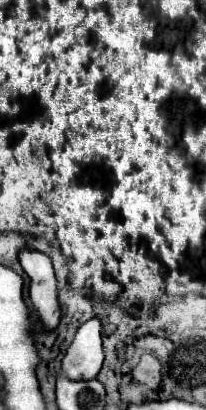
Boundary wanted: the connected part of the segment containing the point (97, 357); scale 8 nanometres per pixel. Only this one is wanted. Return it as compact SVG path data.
M99 319L85 321L67 353L61 361L61 371L65 377L81 381L81 379L95 379L103 363L103 347L101 347L101 323Z

